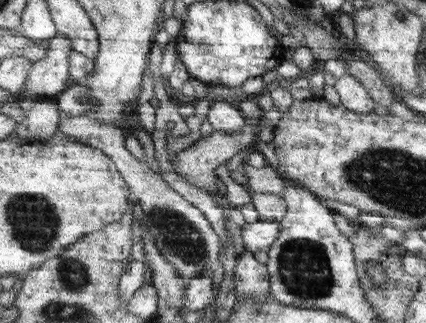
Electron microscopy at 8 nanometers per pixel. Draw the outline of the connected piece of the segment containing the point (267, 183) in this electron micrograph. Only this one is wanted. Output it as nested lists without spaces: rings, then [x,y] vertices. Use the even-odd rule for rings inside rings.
[[[245,160],[240,164],[240,169],[244,168],[244,173],[248,177],[246,184],[252,192],[266,193],[270,195],[286,195],[287,179],[280,176],[280,171],[276,171],[272,166],[264,167],[264,169],[256,169],[256,167],[248,164]]]

